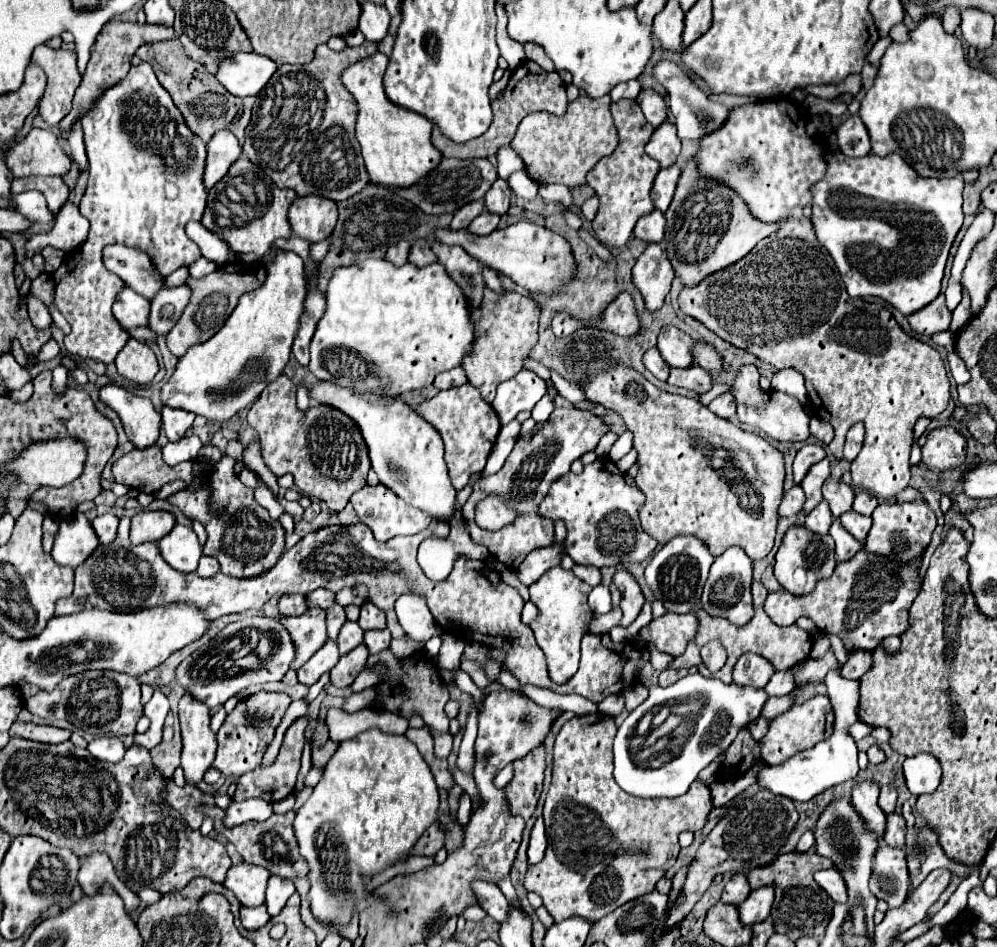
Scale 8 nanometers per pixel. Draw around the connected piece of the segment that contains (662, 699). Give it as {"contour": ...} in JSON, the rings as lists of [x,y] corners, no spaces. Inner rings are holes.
{"contour":[[[640,671],[637,675],[637,682],[649,690],[649,696],[635,711],[629,713],[629,717],[623,721],[623,725],[617,729],[615,741],[613,741],[613,763],[615,763],[615,781],[617,785],[633,795],[633,797],[679,797],[687,793],[689,785],[697,779],[699,771],[705,769],[715,757],[727,751],[727,747],[733,743],[737,737],[739,729],[757,719],[763,711],[765,701],[769,695],[765,689],[755,689],[755,687],[741,687],[735,683],[725,685],[719,679],[705,679],[703,675],[687,675],[679,679],[677,683],[669,687],[659,687],[648,681],[648,678]],[[657,711],[671,711],[669,717],[663,723],[653,723],[653,717]],[[713,727],[719,727],[717,735],[719,741],[713,741]]]}

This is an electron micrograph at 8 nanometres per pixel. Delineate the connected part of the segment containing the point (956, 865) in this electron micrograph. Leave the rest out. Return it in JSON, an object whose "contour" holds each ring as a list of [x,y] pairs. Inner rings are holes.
{"contour":[[[913,817],[913,821],[907,821],[907,835],[905,835],[905,847],[903,847],[903,851],[905,851],[905,857],[907,857],[907,869],[909,869],[909,893],[911,893],[915,887],[919,887],[919,885],[923,883],[923,879],[925,879],[933,869],[945,867],[945,869],[949,869],[951,873],[959,875],[961,879],[967,879],[967,877],[969,877],[969,871],[971,871],[971,869],[969,869],[965,863],[947,857],[945,851],[943,851],[943,847],[939,845],[939,837],[937,837],[935,829],[931,829],[931,827],[915,827],[915,817]]]}

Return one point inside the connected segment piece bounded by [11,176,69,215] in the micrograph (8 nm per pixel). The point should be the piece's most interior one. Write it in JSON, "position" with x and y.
{"position":[54,189]}

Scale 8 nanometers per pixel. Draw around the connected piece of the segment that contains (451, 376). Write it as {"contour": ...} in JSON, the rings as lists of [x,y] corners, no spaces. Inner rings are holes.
{"contour":[[[455,367],[455,369],[449,369],[447,373],[439,373],[439,377],[435,377],[433,385],[437,389],[449,389],[449,387],[455,387],[455,385],[463,385],[467,383],[467,377],[463,373],[461,367]]]}

